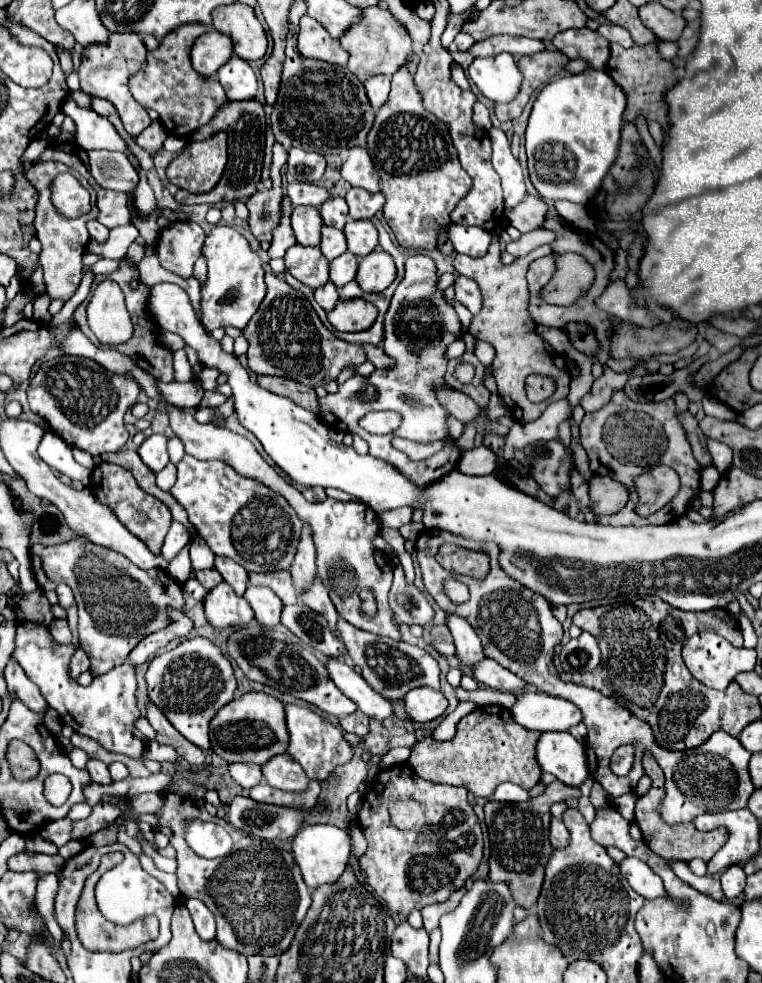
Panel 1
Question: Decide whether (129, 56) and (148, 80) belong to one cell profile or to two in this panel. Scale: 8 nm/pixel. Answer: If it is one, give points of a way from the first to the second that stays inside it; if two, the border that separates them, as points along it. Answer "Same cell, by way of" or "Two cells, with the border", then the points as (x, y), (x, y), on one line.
Two cells, with the border (147, 109), (134, 100), (128, 84), (129, 77), (137, 71), (141, 71), (145, 66), (149, 51)

